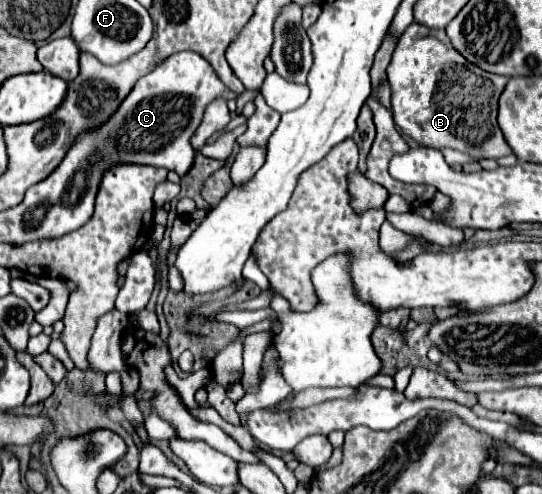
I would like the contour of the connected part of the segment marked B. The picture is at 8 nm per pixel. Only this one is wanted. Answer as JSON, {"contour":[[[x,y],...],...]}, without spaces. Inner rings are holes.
{"contour":[[[411,23],[399,37],[387,67],[387,79],[391,85],[395,123],[419,145],[431,149],[449,147],[477,159],[511,155],[511,147],[497,125],[497,101],[509,79],[471,65],[457,49],[453,49],[443,29]]]}

